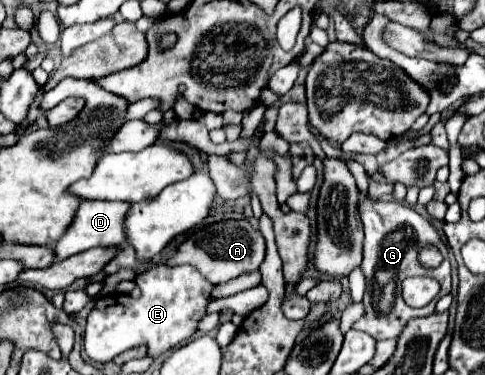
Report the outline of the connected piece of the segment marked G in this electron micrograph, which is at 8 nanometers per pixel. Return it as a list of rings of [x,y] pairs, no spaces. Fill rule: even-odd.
[[[358,194],[358,212],[364,224],[366,240],[364,240],[364,260],[362,260],[362,272],[366,276],[366,292],[364,292],[364,306],[366,314],[352,324],[354,330],[362,330],[370,334],[376,340],[386,340],[386,338],[396,338],[406,322],[416,316],[430,316],[434,312],[436,302],[450,294],[452,282],[450,282],[450,262],[448,262],[448,246],[442,240],[442,234],[432,226],[432,222],[418,214],[414,208],[400,204],[396,200],[372,200],[368,194]],[[422,244],[434,244],[440,248],[444,262],[442,266],[428,270],[420,266],[418,262],[418,248]],[[408,276],[430,276],[440,282],[442,290],[430,304],[424,308],[410,308],[402,300],[402,280]]]

